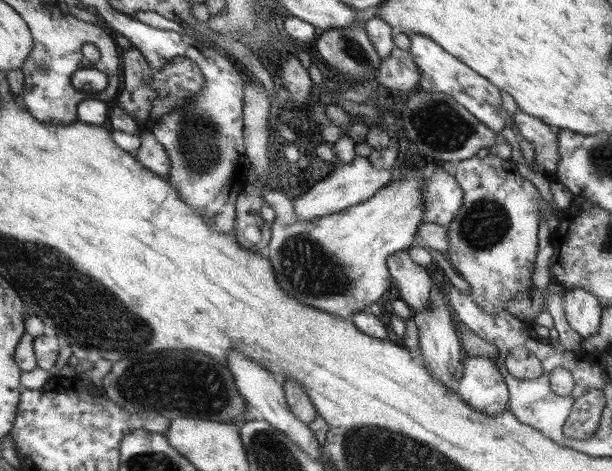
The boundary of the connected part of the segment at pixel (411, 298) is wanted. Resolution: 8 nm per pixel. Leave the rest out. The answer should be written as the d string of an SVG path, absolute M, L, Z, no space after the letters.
M395 251L386 259L393 285L399 291L399 297L412 307L413 311L422 311L430 305L430 296L434 289L433 268L419 266L407 254L407 251Z

